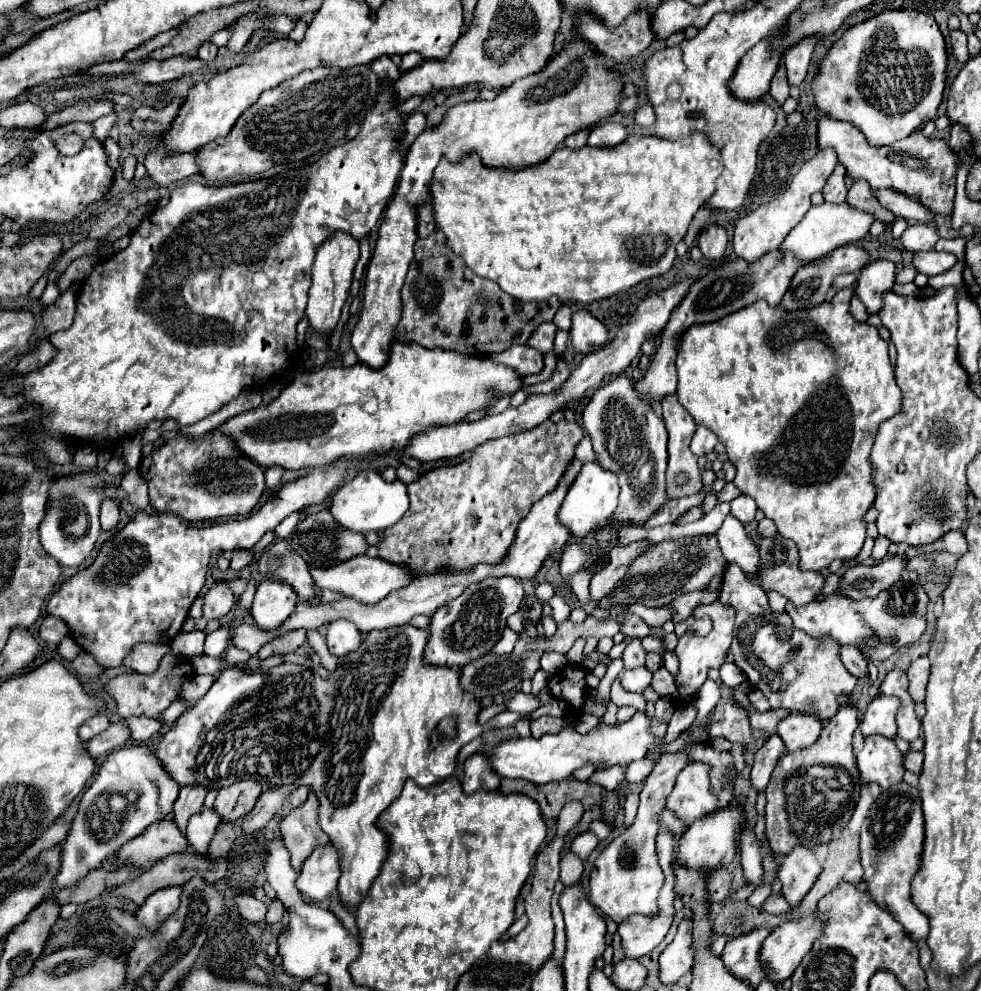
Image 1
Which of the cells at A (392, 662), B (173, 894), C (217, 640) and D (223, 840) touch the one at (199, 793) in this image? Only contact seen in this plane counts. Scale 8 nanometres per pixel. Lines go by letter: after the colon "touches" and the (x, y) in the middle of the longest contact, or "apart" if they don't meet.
A: touches (196, 783)
B: apart
C: apart
D: apart

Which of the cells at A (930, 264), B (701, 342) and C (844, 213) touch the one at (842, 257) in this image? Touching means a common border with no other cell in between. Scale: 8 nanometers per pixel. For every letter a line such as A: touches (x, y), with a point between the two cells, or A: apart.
A: apart
B: touches (801, 308)
C: touches (831, 251)

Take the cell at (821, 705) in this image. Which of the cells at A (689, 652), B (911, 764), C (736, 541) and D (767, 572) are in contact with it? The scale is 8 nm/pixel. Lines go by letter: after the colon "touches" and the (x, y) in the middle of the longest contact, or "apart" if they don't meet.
A: touches (734, 619)
B: apart
C: touches (738, 566)
D: touches (755, 583)

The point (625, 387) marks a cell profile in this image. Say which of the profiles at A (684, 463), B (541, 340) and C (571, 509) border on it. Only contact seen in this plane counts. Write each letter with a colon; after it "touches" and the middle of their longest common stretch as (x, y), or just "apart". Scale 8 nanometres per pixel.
A: touches (667, 458)
B: apart
C: touches (618, 495)

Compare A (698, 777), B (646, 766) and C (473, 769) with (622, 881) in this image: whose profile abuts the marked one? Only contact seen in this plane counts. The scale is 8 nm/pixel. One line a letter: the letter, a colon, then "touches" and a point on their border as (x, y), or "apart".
A: touches (673, 785)
B: touches (651, 772)
C: apart

